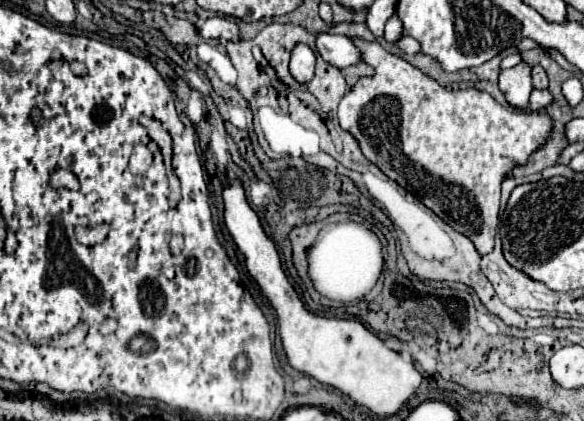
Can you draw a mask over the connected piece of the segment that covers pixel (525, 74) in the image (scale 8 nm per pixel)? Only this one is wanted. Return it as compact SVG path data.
M520 62L512 68L500 70L498 88L510 106L520 110L528 108L528 98L533 90L531 69L532 66Z

